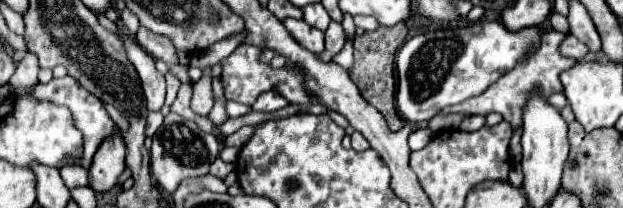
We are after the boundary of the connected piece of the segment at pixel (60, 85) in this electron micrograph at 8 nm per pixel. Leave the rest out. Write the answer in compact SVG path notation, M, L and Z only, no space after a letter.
M69 75L63 77L63 79L51 79L49 83L45 85L37 85L35 93L33 93L37 99L47 99L51 103L57 103L57 105L63 105L63 107L69 107L71 113L73 113L73 119L75 119L75 125L79 127L79 131L83 133L83 139L85 139L85 145L83 145L83 157L81 157L81 165L87 169L99 143L111 135L111 131L115 129L115 123L113 119L107 115L105 111L105 105L101 99L97 99L95 95L91 95L87 89L83 89L75 79L71 79Z

